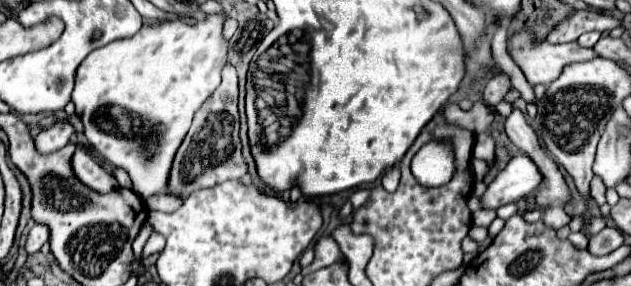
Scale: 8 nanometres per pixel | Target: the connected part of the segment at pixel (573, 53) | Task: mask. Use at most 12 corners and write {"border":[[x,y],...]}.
{"border":[[528,31],[510,55],[530,85],[550,85],[566,65],[596,57],[578,43],[552,45]]}

